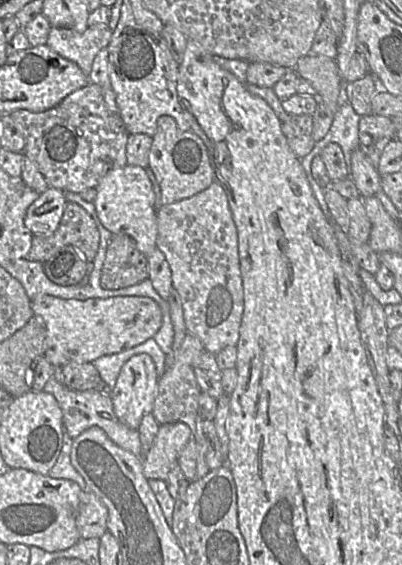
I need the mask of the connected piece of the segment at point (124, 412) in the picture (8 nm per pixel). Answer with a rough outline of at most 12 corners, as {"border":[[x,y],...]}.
{"border":[[148,354],[122,366],[110,395],[121,423],[138,430],[158,381]]}

